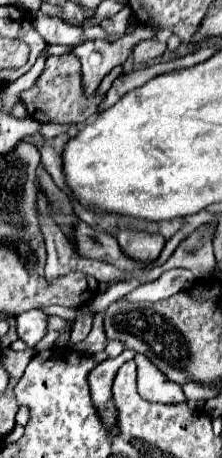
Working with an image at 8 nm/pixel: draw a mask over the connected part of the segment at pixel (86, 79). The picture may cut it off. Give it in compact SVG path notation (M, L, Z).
M139 27L135 35L123 35L115 43L95 39L77 45L71 53L81 61L81 75L83 75L83 93L89 97L101 83L101 79L117 65L123 65L125 59L131 55L133 47L143 41L155 37L153 29Z

